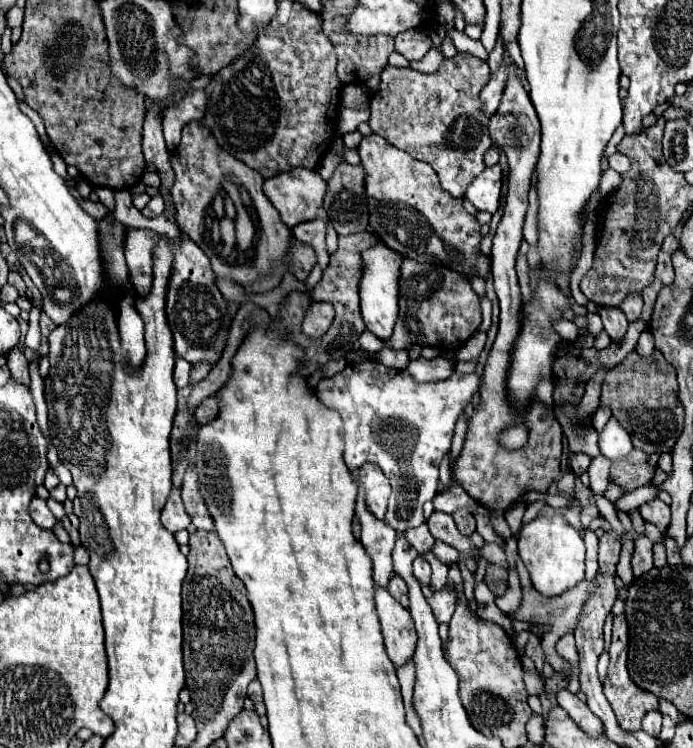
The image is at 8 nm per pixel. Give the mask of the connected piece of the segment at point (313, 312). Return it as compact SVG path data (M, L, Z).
M311 303L311 307L305 313L301 331L311 339L321 339L327 333L333 317L335 317L333 305L329 305L329 303Z

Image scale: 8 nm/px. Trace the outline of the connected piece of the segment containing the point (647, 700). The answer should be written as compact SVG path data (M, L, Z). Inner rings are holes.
M625 615L615 617L615 621L613 621L613 639L611 639L609 655L611 655L611 663L609 663L607 677L603 679L603 693L605 693L607 701L611 703L619 725L625 731L637 731L637 729L641 729L643 715L651 709L657 709L657 697L653 693L645 693L645 689L637 689L637 685L633 685L633 679L629 677L629 671L627 671L627 621L625 621Z

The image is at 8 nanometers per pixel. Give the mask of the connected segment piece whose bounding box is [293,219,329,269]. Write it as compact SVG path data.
M321 219L315 221L307 221L307 223L299 223L293 227L293 237L301 243L307 243L315 249L317 255L317 265L321 269L327 267L329 263L329 253L325 249L325 223Z

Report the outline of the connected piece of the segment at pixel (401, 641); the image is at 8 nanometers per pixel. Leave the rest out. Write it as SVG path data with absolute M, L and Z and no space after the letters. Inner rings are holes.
M375 585L375 605L389 659L399 667L413 657L417 633L409 609L399 605L387 587Z

